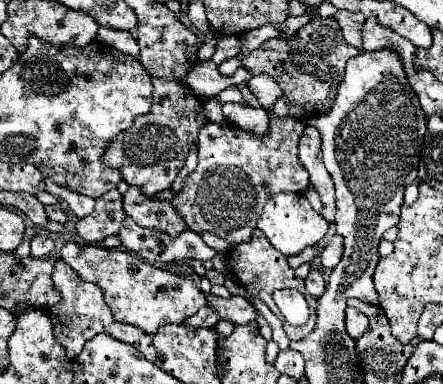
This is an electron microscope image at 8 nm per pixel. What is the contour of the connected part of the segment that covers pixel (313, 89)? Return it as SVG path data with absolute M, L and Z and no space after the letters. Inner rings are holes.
M313 17L295 37L291 39L269 39L259 49L251 53L243 53L241 67L251 75L269 75L283 89L285 97L277 101L273 107L275 115L289 115L307 119L309 115L325 113L333 105L333 95L337 91L337 75L343 75L347 59L355 57L359 49L349 47L345 39L341 39L339 27L335 19L319 19Z

